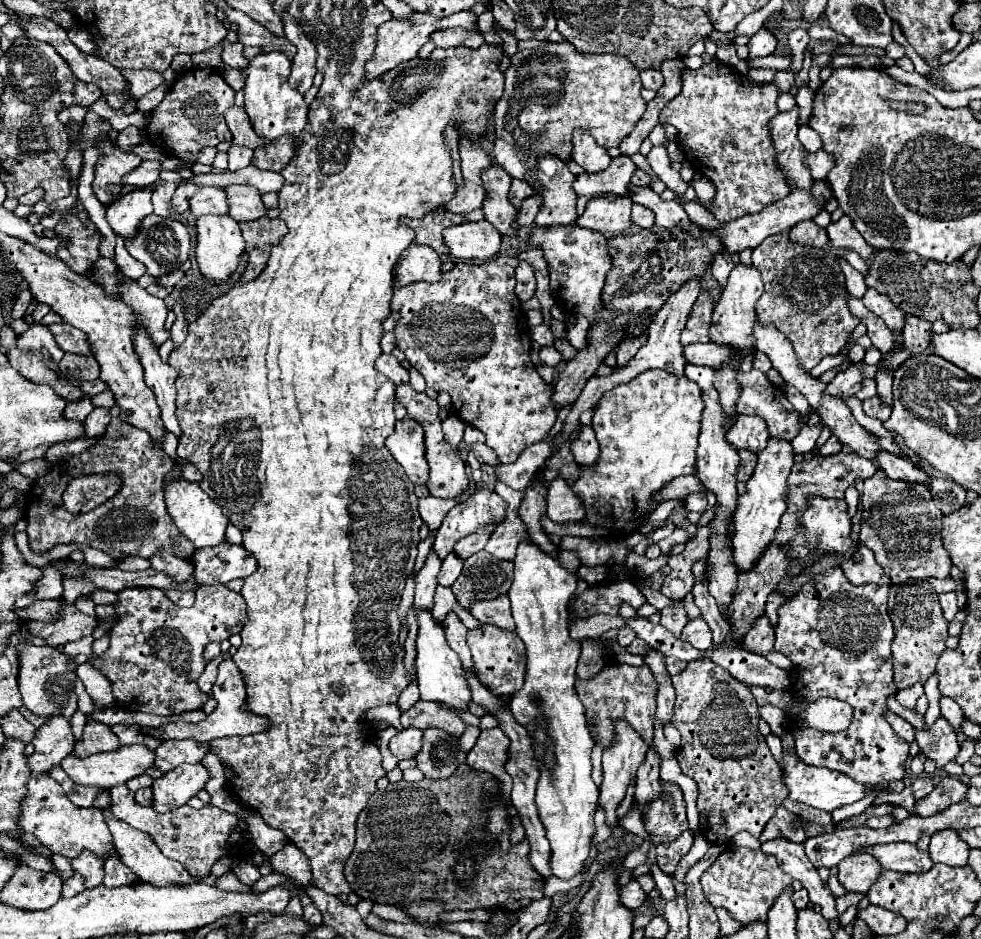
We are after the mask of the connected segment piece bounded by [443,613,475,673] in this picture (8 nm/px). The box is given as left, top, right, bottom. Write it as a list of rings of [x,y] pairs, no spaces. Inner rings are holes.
[[[449,613],[447,619],[443,621],[443,629],[447,635],[447,643],[449,647],[459,655],[461,663],[465,669],[469,669],[471,673],[475,673],[473,669],[473,659],[471,659],[471,651],[465,643],[465,635],[467,635],[467,627],[461,623],[461,619],[455,613]]]

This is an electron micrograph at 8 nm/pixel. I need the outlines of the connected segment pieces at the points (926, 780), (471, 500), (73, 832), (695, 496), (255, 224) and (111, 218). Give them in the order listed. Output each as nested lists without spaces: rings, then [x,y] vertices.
[[[915,777],[913,783],[911,783],[911,789],[913,789],[913,797],[915,799],[923,799],[927,797],[931,791],[933,791],[933,781],[931,777]]]
[[[473,491],[467,499],[461,499],[455,509],[447,513],[443,525],[435,535],[435,553],[439,559],[445,559],[461,537],[467,537],[485,525],[499,525],[505,521],[505,515],[507,503],[495,491]]]
[[[49,775],[29,779],[27,799],[23,801],[21,809],[23,809],[21,811],[21,829],[25,833],[33,833],[45,847],[51,849],[51,853],[75,859],[79,853],[91,851],[97,857],[101,857],[101,861],[105,861],[109,857],[109,853],[115,849],[113,837],[109,833],[103,813],[95,807],[87,807],[87,809],[75,807],[67,799],[61,785],[57,781],[53,781]]]
[[[699,491],[699,493],[689,493],[687,497],[685,497],[685,509],[687,511],[703,511],[705,509],[705,505],[707,505],[707,499],[705,499],[705,493],[703,491]]]
[[[261,217],[257,221],[241,223],[241,231],[243,231],[243,239],[247,243],[245,253],[249,255],[249,265],[247,265],[239,283],[253,281],[255,277],[259,277],[259,273],[267,265],[271,247],[277,245],[279,239],[287,233],[287,225],[279,217],[277,219]]]
[[[155,185],[135,189],[131,193],[125,193],[117,203],[107,207],[107,221],[111,229],[121,235],[123,239],[129,239],[137,227],[141,227],[143,219],[149,215],[151,205],[151,193],[155,191]]]

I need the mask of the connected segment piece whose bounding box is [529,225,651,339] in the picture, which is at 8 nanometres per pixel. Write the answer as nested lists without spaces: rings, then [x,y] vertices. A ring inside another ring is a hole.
[[[539,227],[529,237],[529,247],[541,247],[545,253],[545,259],[549,263],[549,275],[551,275],[551,295],[559,301],[557,305],[563,307],[567,313],[585,315],[589,323],[595,323],[597,319],[603,321],[615,321],[617,327],[623,327],[627,331],[627,339],[635,339],[641,335],[647,335],[651,319],[641,323],[629,323],[629,317],[615,315],[607,309],[603,309],[601,303],[601,289],[605,283],[605,275],[611,269],[611,257],[607,253],[607,239],[589,229],[581,227]]]

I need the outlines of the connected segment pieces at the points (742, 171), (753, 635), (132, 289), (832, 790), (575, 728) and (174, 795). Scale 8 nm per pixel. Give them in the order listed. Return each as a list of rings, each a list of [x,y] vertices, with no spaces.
[[[713,59],[709,65],[703,65],[697,71],[685,69],[683,73],[683,91],[671,99],[661,111],[661,123],[671,123],[677,129],[677,143],[683,149],[687,163],[709,177],[715,185],[715,197],[711,203],[703,205],[717,221],[727,223],[749,213],[757,213],[773,201],[783,199],[791,189],[773,159],[773,141],[769,137],[769,121],[777,115],[777,85],[755,85],[747,77],[731,71],[721,61]]]
[[[761,615],[755,621],[753,629],[749,633],[745,633],[743,643],[747,645],[747,649],[753,649],[757,653],[767,653],[773,649],[773,635],[775,635],[775,629],[769,625],[769,619],[765,619]]]
[[[125,275],[125,283],[121,283],[121,297],[125,299],[127,305],[131,305],[143,317],[143,323],[157,345],[161,345],[163,341],[171,337],[171,331],[165,329],[167,307],[163,299],[149,295],[143,287],[137,285],[135,279],[127,275]]]
[[[783,753],[783,781],[785,785],[789,787],[789,799],[793,801],[799,801],[799,803],[805,803],[813,809],[821,809],[821,811],[835,811],[843,805],[851,805],[855,801],[861,801],[867,793],[865,785],[853,781],[851,777],[845,777],[843,773],[835,773],[835,771],[829,771],[825,767],[811,767],[811,765],[805,765],[803,761],[799,761],[797,757],[791,757],[787,753]]]
[[[521,543],[517,547],[515,557],[515,579],[509,589],[513,619],[517,625],[517,635],[525,643],[527,649],[527,673],[525,673],[525,685],[513,695],[509,709],[513,717],[517,717],[517,723],[521,723],[531,735],[539,727],[539,719],[545,723],[545,733],[551,739],[553,745],[553,765],[547,767],[545,761],[539,761],[539,783],[537,783],[537,811],[543,821],[543,827],[547,831],[547,839],[551,843],[551,871],[559,879],[571,879],[577,875],[583,867],[583,861],[589,857],[591,837],[595,835],[595,823],[593,815],[597,811],[597,799],[599,799],[599,787],[591,779],[591,749],[595,745],[591,731],[587,727],[585,719],[585,707],[581,705],[577,691],[575,691],[575,667],[581,655],[581,643],[577,639],[569,637],[569,599],[573,591],[577,589],[579,575],[567,571],[559,565],[557,559],[543,553],[535,543]]]
[[[179,765],[173,771],[167,771],[161,779],[153,783],[153,809],[157,813],[169,813],[185,805],[197,791],[203,789],[209,775],[203,765]]]

